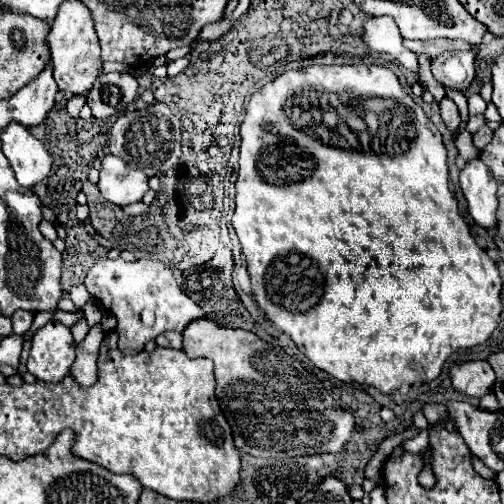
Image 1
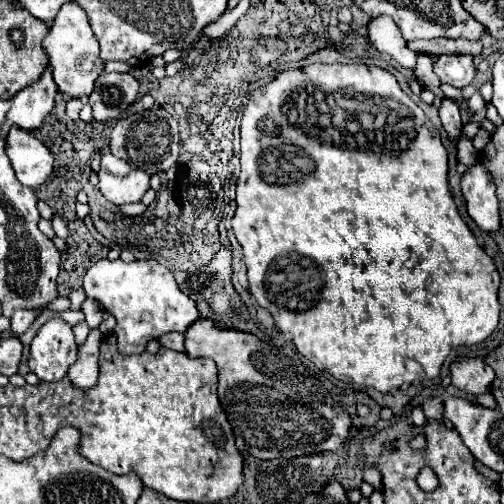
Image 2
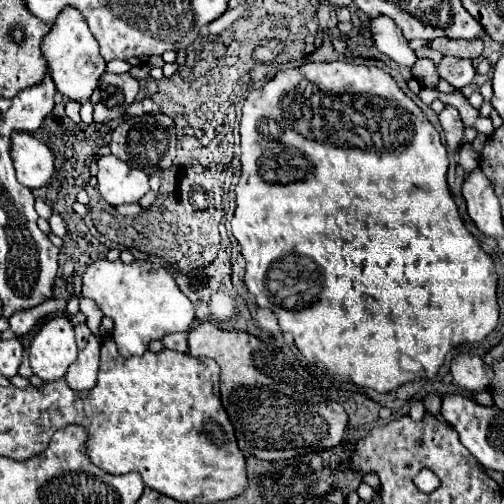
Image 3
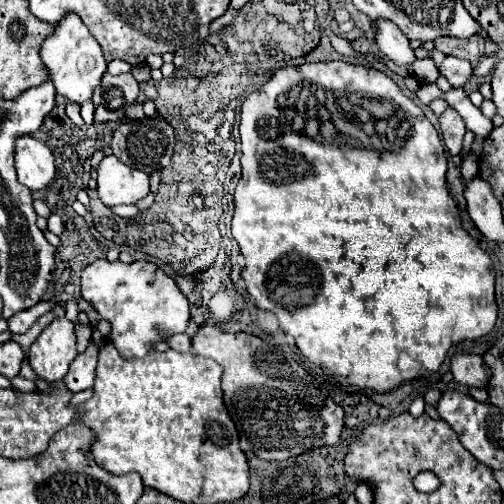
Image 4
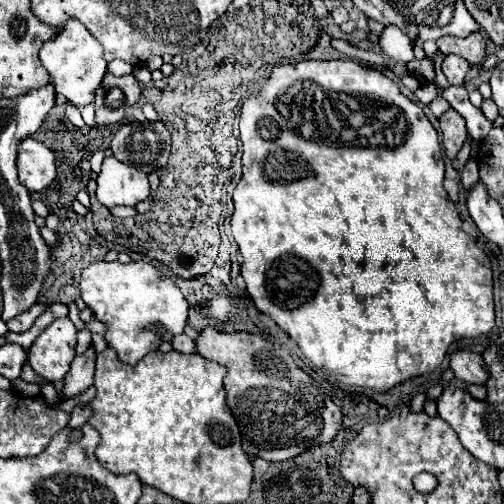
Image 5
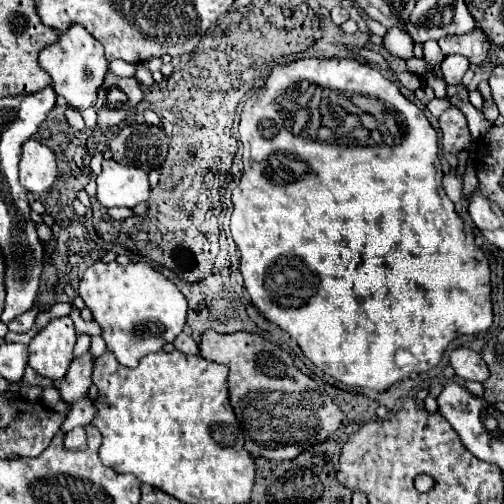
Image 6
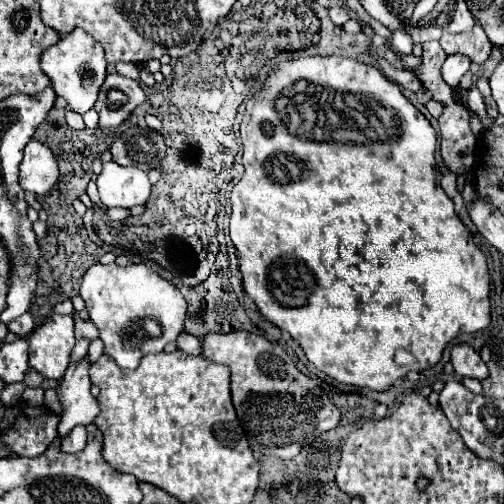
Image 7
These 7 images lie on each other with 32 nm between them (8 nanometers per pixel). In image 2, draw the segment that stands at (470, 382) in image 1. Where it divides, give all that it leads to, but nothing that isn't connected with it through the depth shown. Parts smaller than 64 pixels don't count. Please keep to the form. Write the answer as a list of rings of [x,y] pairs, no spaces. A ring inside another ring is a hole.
[[[460,358],[452,362],[450,374],[456,388],[474,396],[488,392],[494,380],[494,370],[482,358]]]

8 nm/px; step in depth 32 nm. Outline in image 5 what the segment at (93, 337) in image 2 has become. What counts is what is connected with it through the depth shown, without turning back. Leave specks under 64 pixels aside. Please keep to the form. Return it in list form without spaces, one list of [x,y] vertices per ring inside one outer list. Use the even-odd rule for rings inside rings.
[[[88,348],[84,354],[80,354],[72,360],[70,370],[64,376],[64,386],[62,386],[64,398],[74,398],[92,386],[94,362],[96,362],[96,354],[92,348]]]

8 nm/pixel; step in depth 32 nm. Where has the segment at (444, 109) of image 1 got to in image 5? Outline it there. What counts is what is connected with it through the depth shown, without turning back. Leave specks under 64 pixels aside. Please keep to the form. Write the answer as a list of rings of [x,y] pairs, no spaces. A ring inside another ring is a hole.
[[[450,108],[448,112],[444,112],[438,120],[440,120],[440,130],[442,130],[444,152],[454,162],[456,154],[460,152],[460,148],[464,146],[464,142],[468,138],[466,122],[464,122],[464,118],[454,108]]]

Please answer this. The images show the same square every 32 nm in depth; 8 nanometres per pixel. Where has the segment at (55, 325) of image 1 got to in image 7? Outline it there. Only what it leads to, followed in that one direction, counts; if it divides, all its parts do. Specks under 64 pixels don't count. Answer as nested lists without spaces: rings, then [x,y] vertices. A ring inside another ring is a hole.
[[[62,314],[48,316],[28,338],[30,366],[44,378],[60,380],[70,364],[74,342],[74,318]]]

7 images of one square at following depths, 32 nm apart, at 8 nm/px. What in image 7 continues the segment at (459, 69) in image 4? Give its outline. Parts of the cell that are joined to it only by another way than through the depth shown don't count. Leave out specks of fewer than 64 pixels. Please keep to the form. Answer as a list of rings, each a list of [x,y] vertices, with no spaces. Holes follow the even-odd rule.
[[[454,54],[454,56],[448,56],[444,66],[442,66],[442,76],[446,80],[446,84],[450,84],[452,88],[458,88],[460,84],[460,78],[470,70],[470,60],[468,56],[462,56],[462,54]]]

